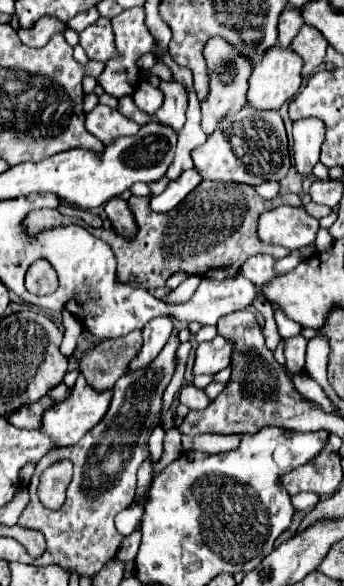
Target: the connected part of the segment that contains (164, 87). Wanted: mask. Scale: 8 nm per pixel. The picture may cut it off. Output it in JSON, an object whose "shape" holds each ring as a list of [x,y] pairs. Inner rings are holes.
{"shape":[[[159,80],[157,88],[165,96],[163,106],[155,114],[157,120],[161,120],[161,124],[169,124],[173,130],[181,130],[185,124],[185,112],[187,112],[185,88],[173,80]]]}

